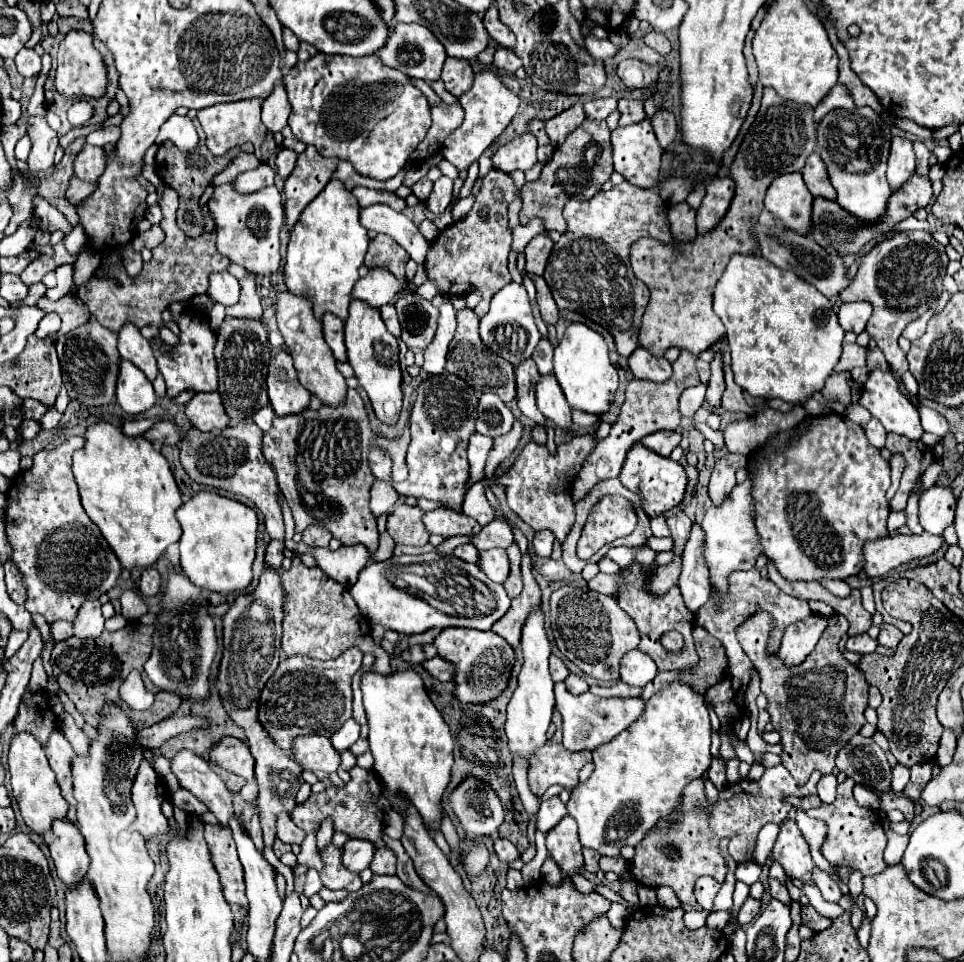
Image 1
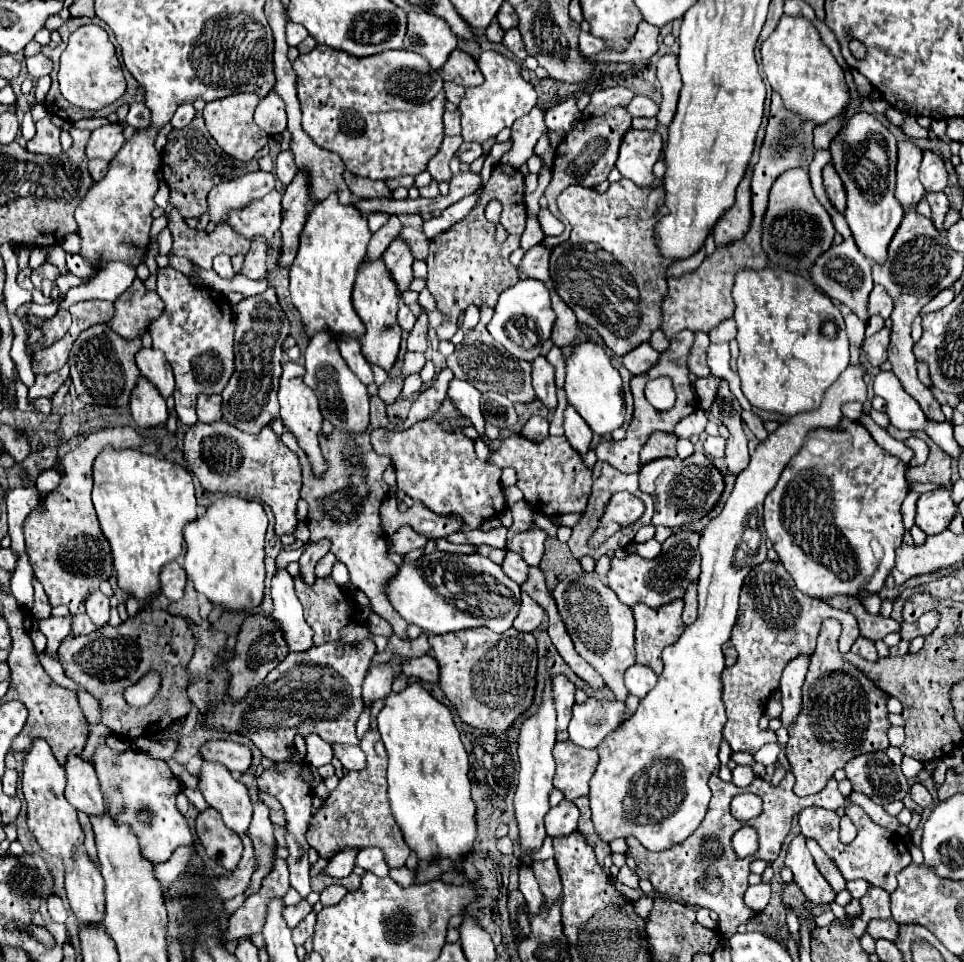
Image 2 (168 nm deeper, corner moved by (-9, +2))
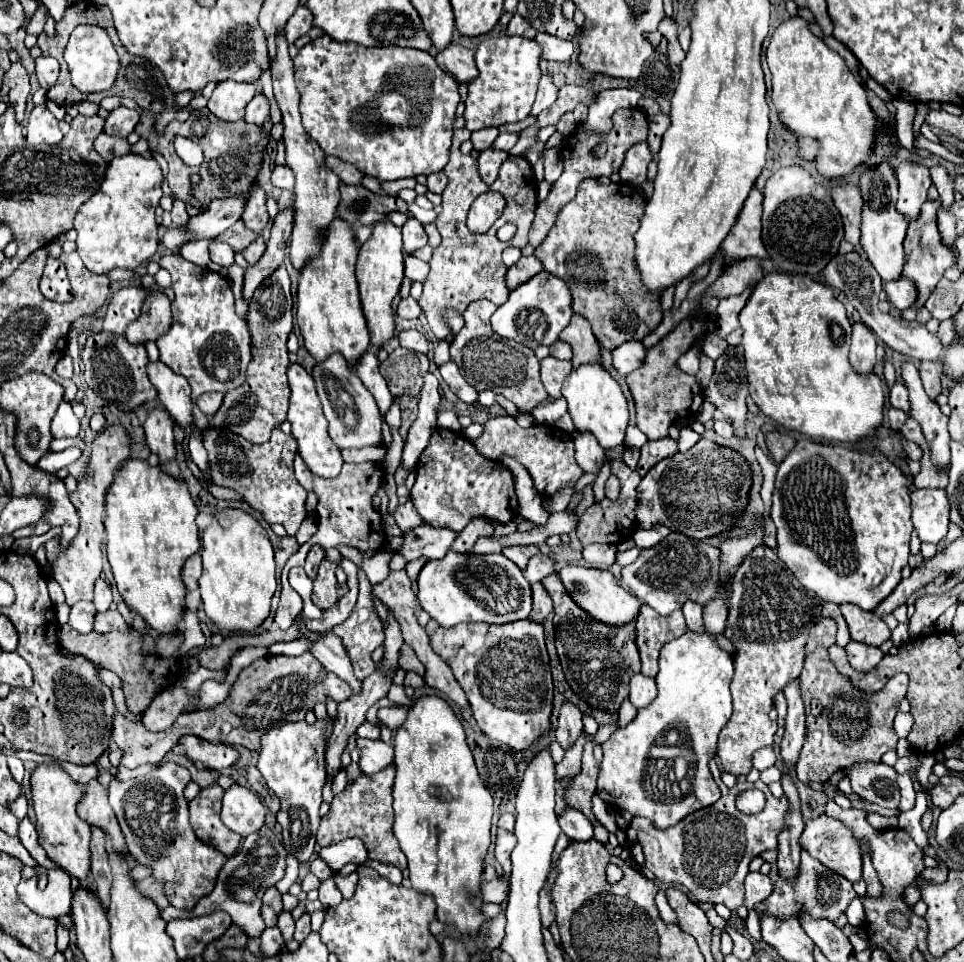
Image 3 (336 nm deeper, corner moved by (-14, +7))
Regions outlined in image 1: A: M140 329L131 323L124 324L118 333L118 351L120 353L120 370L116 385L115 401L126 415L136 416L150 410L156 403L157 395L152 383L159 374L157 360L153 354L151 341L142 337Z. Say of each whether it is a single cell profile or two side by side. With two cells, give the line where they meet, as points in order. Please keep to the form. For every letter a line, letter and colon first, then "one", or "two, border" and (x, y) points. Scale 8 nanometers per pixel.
A: two, border (121, 359), (130, 361), (152, 382)

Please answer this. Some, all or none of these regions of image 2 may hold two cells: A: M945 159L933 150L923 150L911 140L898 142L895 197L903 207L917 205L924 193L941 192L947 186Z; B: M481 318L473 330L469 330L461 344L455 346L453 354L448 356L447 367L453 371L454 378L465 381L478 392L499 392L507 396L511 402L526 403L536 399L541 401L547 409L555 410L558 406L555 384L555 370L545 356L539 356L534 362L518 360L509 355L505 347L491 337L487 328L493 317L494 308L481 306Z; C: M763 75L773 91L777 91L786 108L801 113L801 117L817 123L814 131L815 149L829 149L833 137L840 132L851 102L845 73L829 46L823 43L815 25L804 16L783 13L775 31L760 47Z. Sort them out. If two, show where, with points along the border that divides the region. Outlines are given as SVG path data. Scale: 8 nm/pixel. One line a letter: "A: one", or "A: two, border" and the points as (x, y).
A: two, border (923, 153), (918, 174), (920, 183), (926, 192)
B: two, border (532, 363), (531, 387), (536, 398)
C: two, border (846, 107), (840, 114), (834, 115), (818, 125)

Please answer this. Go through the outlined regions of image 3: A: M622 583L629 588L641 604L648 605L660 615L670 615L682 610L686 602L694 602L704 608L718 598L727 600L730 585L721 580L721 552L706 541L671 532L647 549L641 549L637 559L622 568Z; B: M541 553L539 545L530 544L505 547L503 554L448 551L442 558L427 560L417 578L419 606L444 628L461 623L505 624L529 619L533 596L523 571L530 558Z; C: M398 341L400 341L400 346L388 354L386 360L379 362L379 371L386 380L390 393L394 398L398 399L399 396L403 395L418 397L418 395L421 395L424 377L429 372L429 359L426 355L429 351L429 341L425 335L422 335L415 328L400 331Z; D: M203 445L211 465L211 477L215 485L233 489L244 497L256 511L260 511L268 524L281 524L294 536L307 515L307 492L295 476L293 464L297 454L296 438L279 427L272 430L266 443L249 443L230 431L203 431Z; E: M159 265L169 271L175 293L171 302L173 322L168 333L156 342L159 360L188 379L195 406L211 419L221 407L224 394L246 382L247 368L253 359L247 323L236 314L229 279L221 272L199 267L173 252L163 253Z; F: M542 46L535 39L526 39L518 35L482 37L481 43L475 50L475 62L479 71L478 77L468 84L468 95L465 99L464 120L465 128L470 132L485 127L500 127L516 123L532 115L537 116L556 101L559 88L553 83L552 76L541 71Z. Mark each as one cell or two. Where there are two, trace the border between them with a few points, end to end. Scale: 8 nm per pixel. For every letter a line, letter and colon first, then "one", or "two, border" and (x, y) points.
A: one
B: two, border (502, 554), (509, 558), (522, 572)
C: two, border (399, 347), (409, 348), (425, 354)
D: one
E: two, border (223, 394), (219, 391), (206, 391), (194, 400)
F: two, border (542, 72), (538, 79), (535, 97), (530, 110), (531, 114)

